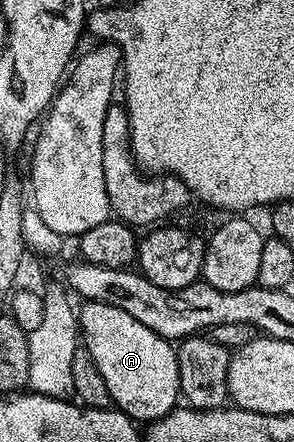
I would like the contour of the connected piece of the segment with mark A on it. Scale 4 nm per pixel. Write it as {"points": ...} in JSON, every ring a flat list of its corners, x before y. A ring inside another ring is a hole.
{"points":[[84,301,77,313,80,343,95,358,95,366,99,366,99,374,103,374,103,382,107,382,107,390,111,394,116,411,124,412,134,422,152,422,163,418,178,407,181,396,179,382,179,362,176,347,163,339,155,330,147,330,143,322,131,318,131,314,119,310,119,306,107,306,103,302]]}

